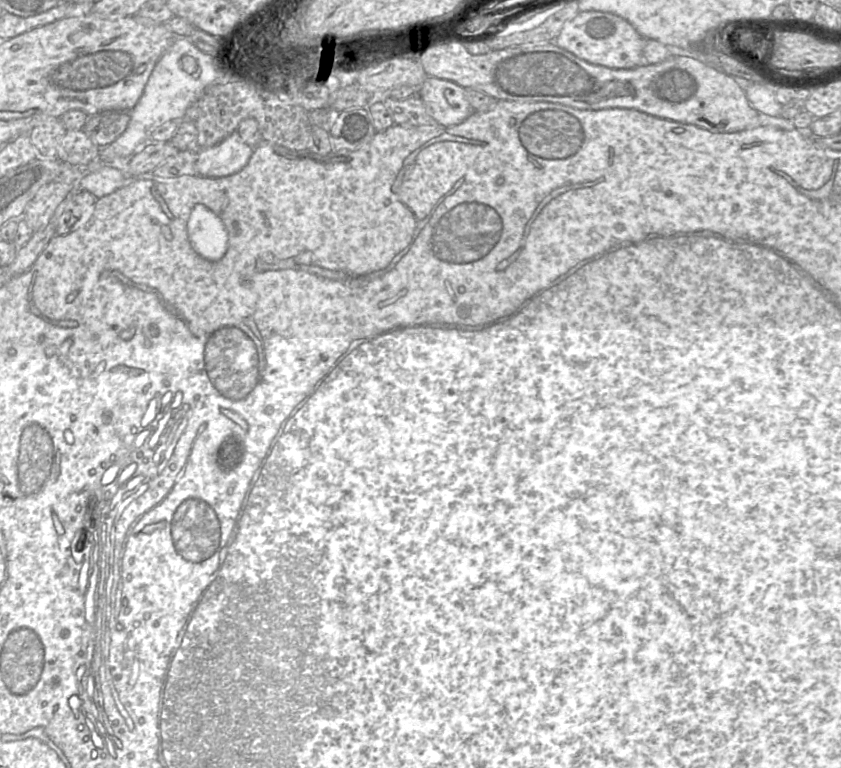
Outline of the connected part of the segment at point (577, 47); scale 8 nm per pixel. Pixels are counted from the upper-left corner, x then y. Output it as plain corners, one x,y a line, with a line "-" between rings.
580,12
564,24
555,43
582,60
611,69
632,69
643,63
644,38
627,20
608,12

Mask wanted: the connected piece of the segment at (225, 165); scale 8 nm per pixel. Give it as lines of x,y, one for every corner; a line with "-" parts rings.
234,132
217,145
197,150
196,174
216,178
239,172
249,162
254,148

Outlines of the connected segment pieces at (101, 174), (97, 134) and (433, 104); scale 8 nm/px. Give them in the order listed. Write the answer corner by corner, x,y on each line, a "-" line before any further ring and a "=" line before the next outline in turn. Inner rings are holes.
102,166
86,174
81,179
81,190
93,194
97,198
107,196
123,187
129,178
119,168
=
104,111
88,115
84,133
99,147
105,147
117,139
127,128
130,111
=
428,77
417,89
417,94
437,124
444,127
460,124
476,112
466,97
465,89
449,80

